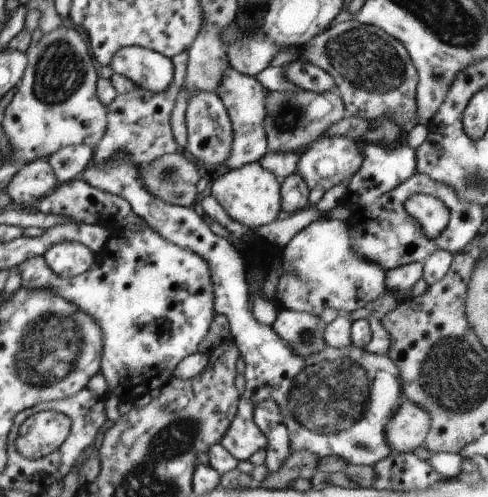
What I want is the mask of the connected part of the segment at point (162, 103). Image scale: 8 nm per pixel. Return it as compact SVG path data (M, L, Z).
M183 52L172 60L176 68L176 75L167 91L149 92L149 89L145 87L135 86L130 92L119 94L115 98L115 102L108 106L108 131L105 138L101 140L100 146L95 148L94 164L105 166L115 156L125 156L127 162L141 166L153 163L157 159L163 158L165 154L181 151L175 138L173 138L171 114L175 110L177 96L179 96L181 88L184 87L188 75L189 53Z

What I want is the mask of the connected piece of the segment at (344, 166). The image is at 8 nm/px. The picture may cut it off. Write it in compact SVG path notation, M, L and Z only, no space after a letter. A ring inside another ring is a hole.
M325 136L317 139L308 149L303 152L299 160L298 172L305 178L310 190L310 199L313 205L319 204L327 191L339 184L351 182L353 175L359 170L364 160L357 143L346 136Z

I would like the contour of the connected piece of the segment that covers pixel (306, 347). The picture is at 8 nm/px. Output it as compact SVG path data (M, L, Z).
M285 308L280 311L274 324L277 334L301 358L325 352L325 326L327 322L321 316Z

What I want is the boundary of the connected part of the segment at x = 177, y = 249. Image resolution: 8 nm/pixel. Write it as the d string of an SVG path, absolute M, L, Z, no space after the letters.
M151 227L147 230L113 230L101 257L100 267L75 278L59 276L47 264L44 256L30 258L19 264L18 269L25 288L53 288L57 296L72 301L97 320L105 336L103 376L109 384L109 395L115 396L121 403L134 403L137 398L153 392L155 388L162 389L175 376L179 363L197 353L201 342L209 334L209 328L216 319L212 265L196 252L165 240L157 229Z

